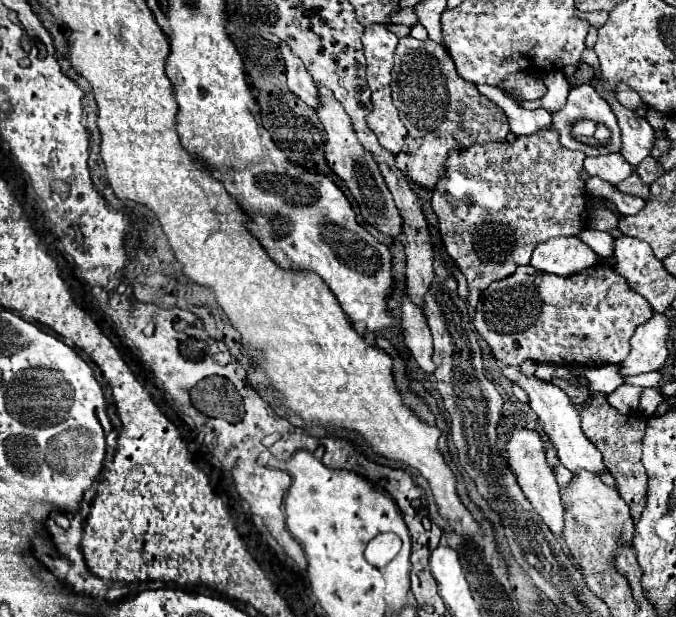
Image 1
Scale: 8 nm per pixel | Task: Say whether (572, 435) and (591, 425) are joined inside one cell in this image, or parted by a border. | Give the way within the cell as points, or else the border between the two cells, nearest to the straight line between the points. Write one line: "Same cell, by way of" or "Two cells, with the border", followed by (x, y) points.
Two cells, with the border (575, 405), (581, 418), (582, 432), (602, 453), (607, 469)

